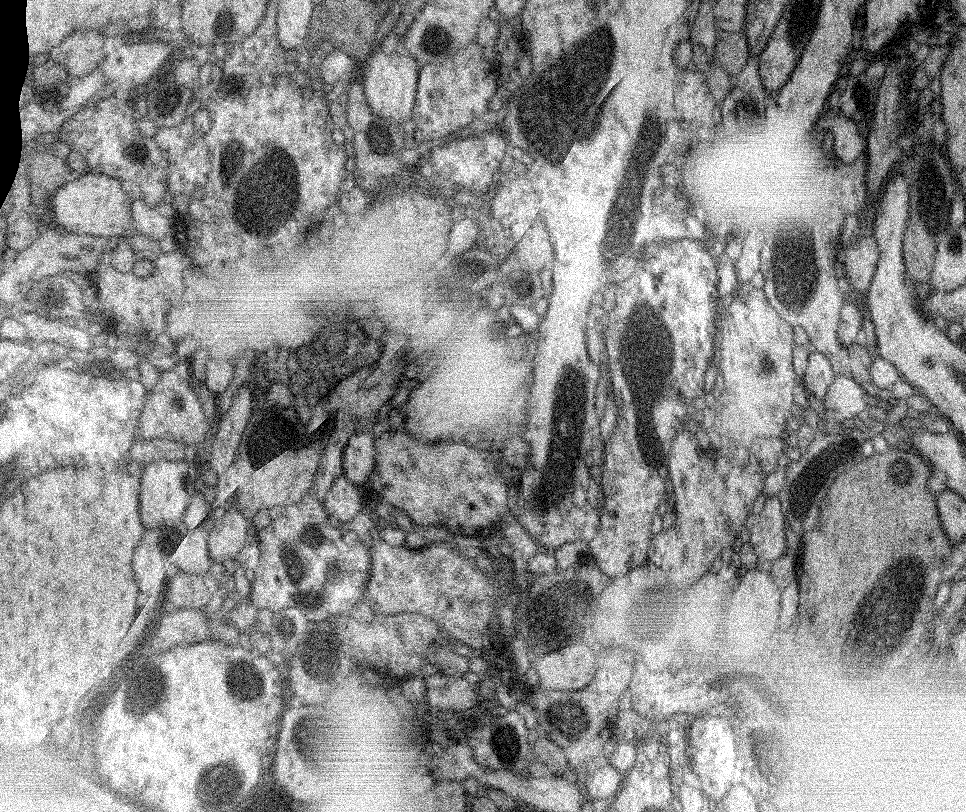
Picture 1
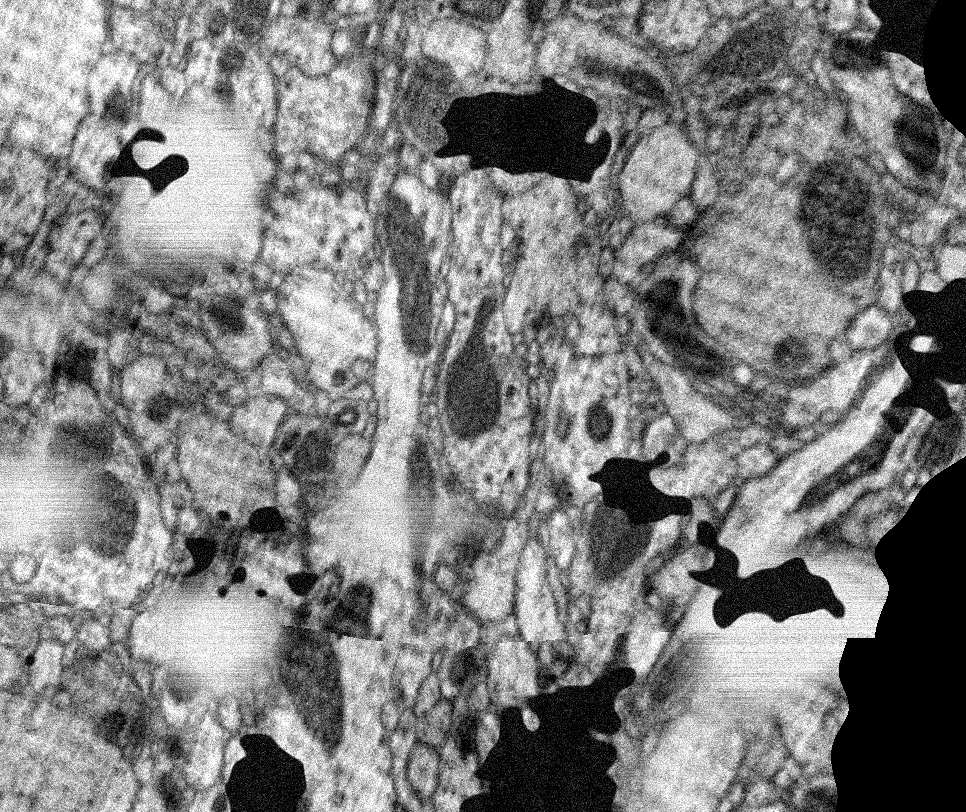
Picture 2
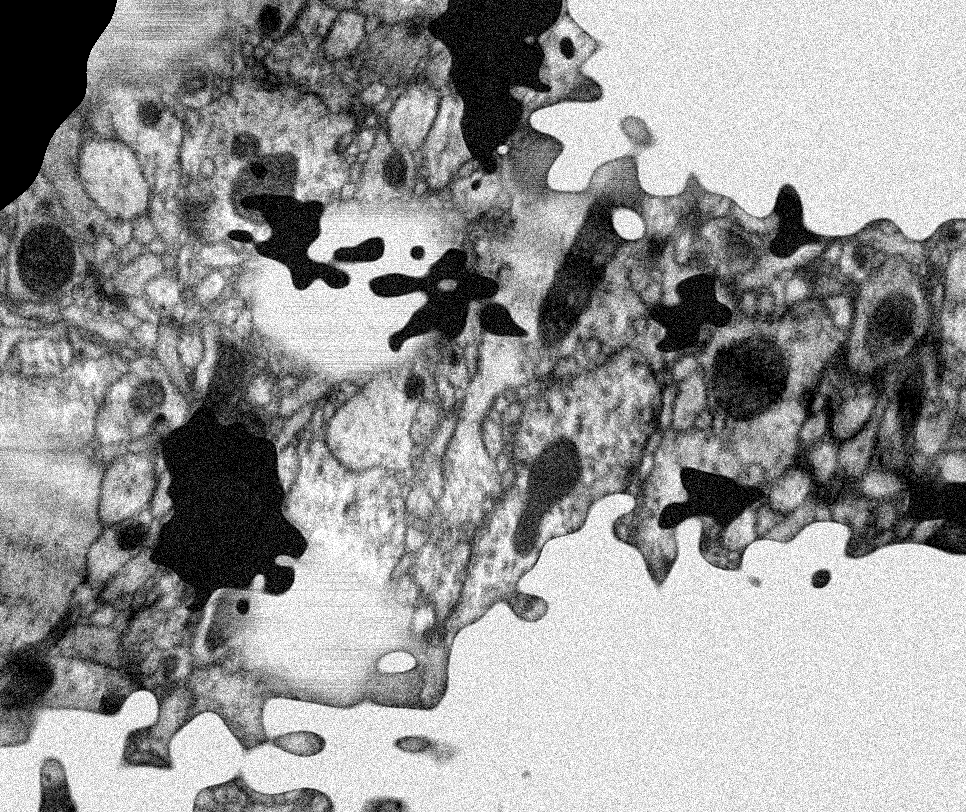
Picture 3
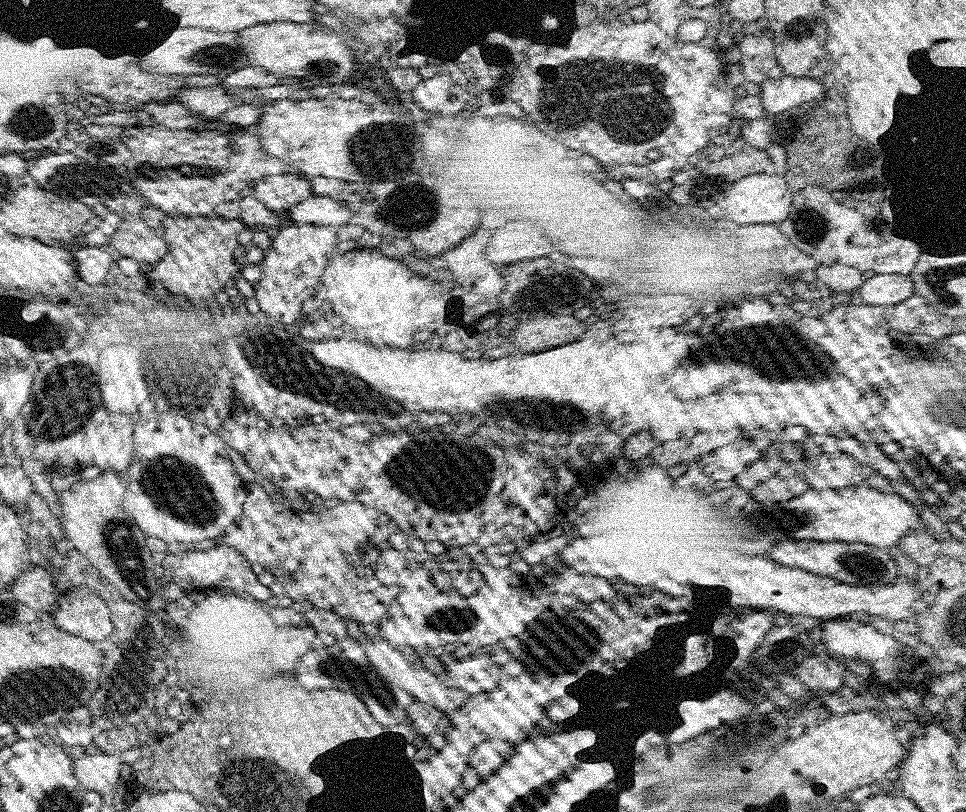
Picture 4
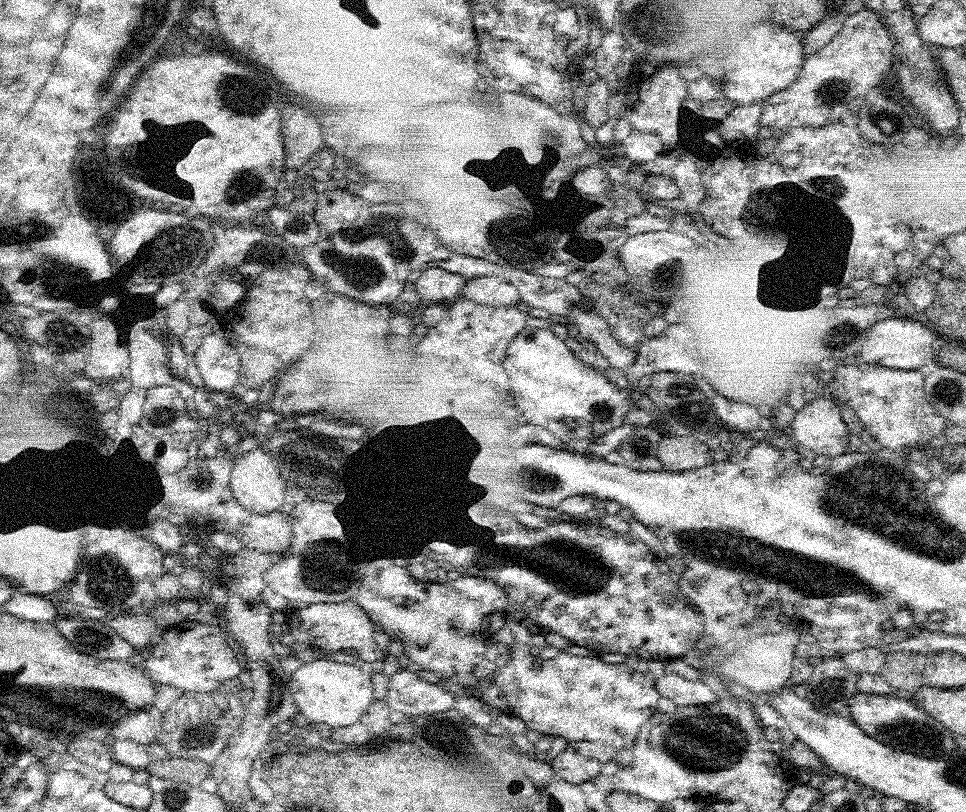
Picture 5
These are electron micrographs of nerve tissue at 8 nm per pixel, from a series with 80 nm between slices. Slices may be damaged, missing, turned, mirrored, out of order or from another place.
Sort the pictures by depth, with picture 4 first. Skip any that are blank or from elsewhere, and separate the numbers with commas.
4, 2, 1, 5, 3

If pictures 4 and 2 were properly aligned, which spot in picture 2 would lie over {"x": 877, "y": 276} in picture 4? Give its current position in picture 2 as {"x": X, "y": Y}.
{"x": 226, "y": 749}

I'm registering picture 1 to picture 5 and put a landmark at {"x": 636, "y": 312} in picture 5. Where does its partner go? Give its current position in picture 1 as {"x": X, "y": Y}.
{"x": 356, "y": 343}

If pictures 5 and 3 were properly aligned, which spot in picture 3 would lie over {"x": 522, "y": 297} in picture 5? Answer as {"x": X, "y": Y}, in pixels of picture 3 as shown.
{"x": 300, "y": 439}

